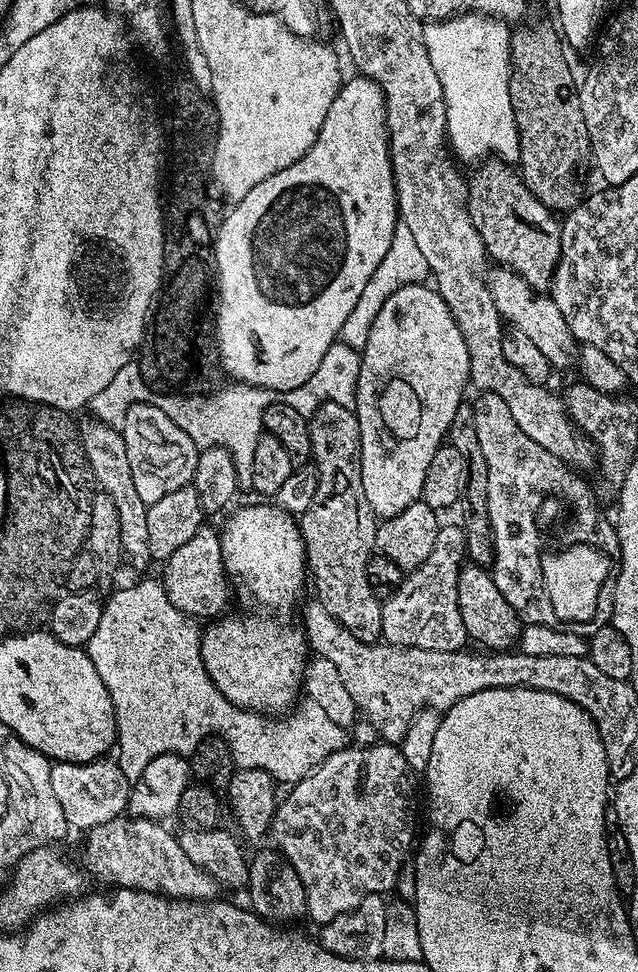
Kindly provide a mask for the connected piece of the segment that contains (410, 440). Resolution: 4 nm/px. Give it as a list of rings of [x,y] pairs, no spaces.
[[[423,283],[394,290],[378,310],[370,338],[360,352],[354,405],[360,431],[362,490],[366,490],[366,502],[376,517],[402,514],[406,506],[420,499],[434,450],[445,443],[450,422],[465,399],[469,374],[466,338],[435,287]]]

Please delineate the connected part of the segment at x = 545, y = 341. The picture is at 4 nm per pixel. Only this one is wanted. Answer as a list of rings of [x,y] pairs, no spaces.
[[[492,266],[487,269],[488,289],[494,298],[494,306],[498,306],[498,314],[505,325],[522,330],[526,338],[534,341],[534,346],[546,354],[553,369],[573,367],[576,352],[576,341],[572,337],[570,326],[566,326],[566,318],[562,318],[562,310],[554,306],[551,295],[536,292],[518,274],[508,268]]]

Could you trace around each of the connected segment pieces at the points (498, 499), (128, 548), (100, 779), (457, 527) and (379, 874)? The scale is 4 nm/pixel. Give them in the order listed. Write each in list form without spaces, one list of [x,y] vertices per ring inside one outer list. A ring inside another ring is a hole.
[[[480,392],[477,400],[471,401],[474,410],[474,430],[478,434],[478,446],[482,446],[482,458],[486,458],[488,481],[488,513],[492,527],[492,563],[490,575],[494,586],[510,602],[524,624],[541,624],[556,628],[552,606],[544,595],[544,574],[540,574],[542,554],[537,554],[535,545],[538,537],[532,530],[532,512],[540,504],[544,492],[562,494],[574,479],[569,465],[550,450],[542,450],[534,438],[530,438],[514,422],[506,402],[498,394]]]
[[[95,419],[86,426],[88,454],[92,477],[99,489],[104,491],[114,502],[118,510],[118,526],[120,527],[120,555],[123,563],[132,568],[144,568],[153,563],[150,554],[150,542],[146,527],[148,509],[138,498],[138,489],[134,486],[134,478],[130,474],[130,461],[126,459],[126,442],[123,435],[113,425],[102,424]]]
[[[108,759],[91,760],[85,764],[53,763],[50,782],[58,797],[58,806],[62,806],[62,814],[66,814],[69,829],[87,830],[125,815],[130,782],[122,774],[119,763]]]
[[[441,523],[430,558],[407,573],[396,593],[381,603],[383,639],[399,648],[461,651],[469,643],[466,626],[462,626],[462,614],[458,614],[458,578],[465,563],[463,527],[459,523]]]
[[[373,742],[367,746],[345,746],[342,750],[330,754],[322,763],[306,778],[302,778],[297,784],[287,789],[288,797],[283,797],[282,803],[276,809],[276,816],[272,819],[270,840],[273,840],[275,851],[294,866],[302,886],[306,890],[306,916],[312,919],[316,926],[330,922],[358,906],[362,898],[367,896],[379,896],[391,893],[400,881],[400,873],[405,871],[404,859],[409,859],[412,844],[412,831],[416,828],[416,780],[417,773],[412,771],[410,762],[406,762],[403,751],[397,745],[387,742]]]

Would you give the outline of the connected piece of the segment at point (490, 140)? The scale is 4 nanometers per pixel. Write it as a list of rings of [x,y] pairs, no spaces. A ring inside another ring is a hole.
[[[466,12],[460,17],[452,16],[448,20],[433,20],[424,24],[424,33],[428,41],[428,53],[430,54],[430,63],[436,67],[438,74],[438,82],[442,82],[444,89],[444,101],[446,102],[446,122],[448,123],[447,141],[450,143],[450,148],[453,153],[456,152],[464,160],[476,160],[475,162],[483,161],[485,158],[495,158],[505,161],[507,158],[512,158],[518,152],[518,126],[514,122],[514,110],[508,101],[508,66],[510,64],[510,32],[507,27],[502,26],[501,21],[494,16],[483,16],[478,12]]]

